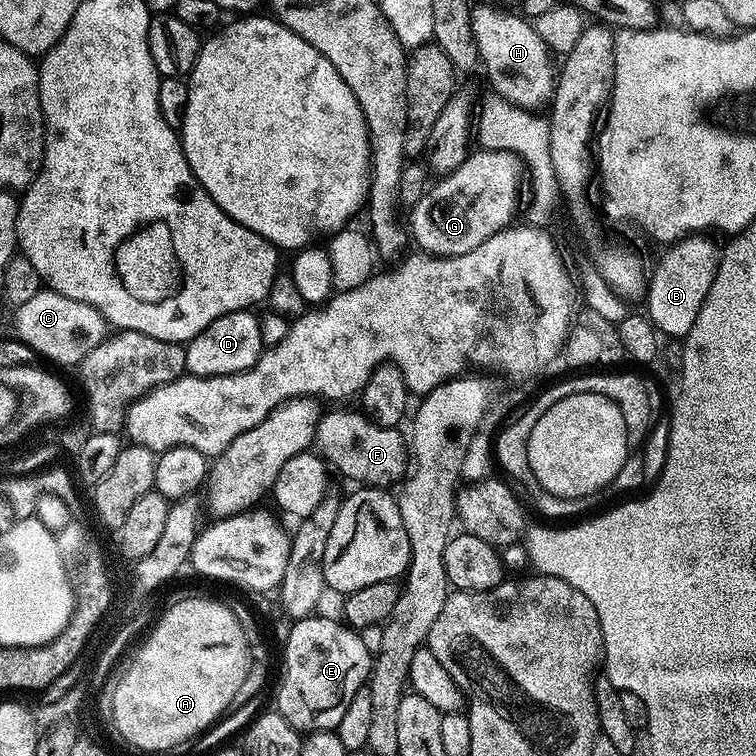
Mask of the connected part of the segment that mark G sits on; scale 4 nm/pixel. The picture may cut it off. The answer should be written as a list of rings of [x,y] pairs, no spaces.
[[[469,151],[462,166],[433,183],[423,198],[411,205],[410,236],[421,253],[444,257],[467,254],[515,221],[520,187],[526,184],[525,162],[512,152],[477,151]]]

